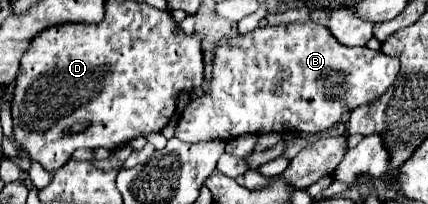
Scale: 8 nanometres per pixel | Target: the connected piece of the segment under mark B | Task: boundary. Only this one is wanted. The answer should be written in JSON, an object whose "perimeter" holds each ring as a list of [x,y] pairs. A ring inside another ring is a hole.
{"perimeter":[[[314,22],[296,24],[268,24],[258,26],[248,34],[238,34],[224,38],[220,46],[214,48],[212,58],[212,80],[204,90],[204,96],[194,98],[180,114],[174,136],[182,142],[204,142],[204,140],[232,140],[242,134],[268,134],[268,132],[306,132],[316,134],[330,130],[344,118],[344,114],[354,108],[372,102],[384,94],[398,76],[400,62],[386,56],[380,50],[348,48],[336,42],[326,26]]]}

